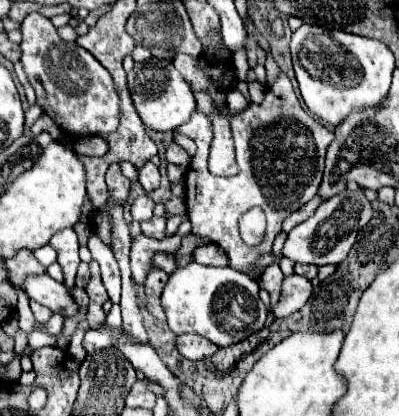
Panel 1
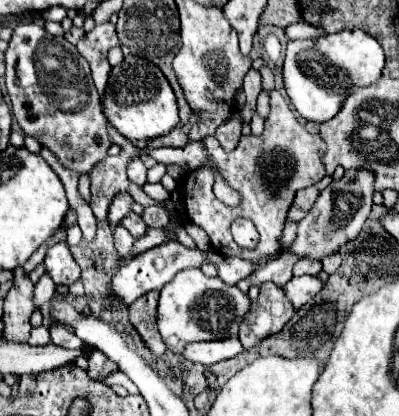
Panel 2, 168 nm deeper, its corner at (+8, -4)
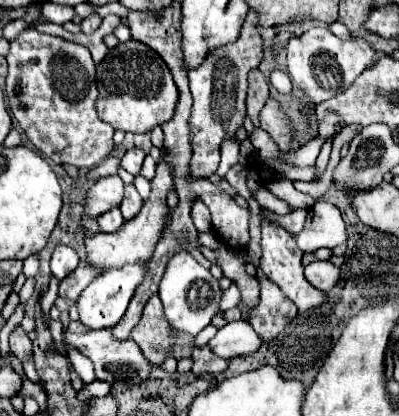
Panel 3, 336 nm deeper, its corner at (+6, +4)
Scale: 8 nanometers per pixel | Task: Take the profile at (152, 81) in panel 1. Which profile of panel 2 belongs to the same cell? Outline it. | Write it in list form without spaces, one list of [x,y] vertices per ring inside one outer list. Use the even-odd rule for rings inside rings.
[[[126,56],[122,64],[112,68],[102,106],[108,122],[132,142],[164,136],[180,122],[176,96],[172,88],[168,90],[166,76],[158,66],[154,66],[152,62],[144,62],[144,58],[138,56]]]

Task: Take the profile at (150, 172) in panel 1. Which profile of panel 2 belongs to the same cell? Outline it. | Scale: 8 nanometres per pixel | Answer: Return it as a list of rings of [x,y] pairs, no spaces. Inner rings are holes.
[[[134,158],[130,164],[128,164],[128,178],[138,184],[138,186],[144,186],[146,184],[146,166],[142,164],[140,158]]]

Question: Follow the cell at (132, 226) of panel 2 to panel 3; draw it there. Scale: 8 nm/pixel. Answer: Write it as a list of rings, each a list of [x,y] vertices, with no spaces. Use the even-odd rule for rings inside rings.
[[[128,184],[128,186],[126,186],[126,194],[124,194],[124,198],[122,198],[122,204],[120,204],[122,216],[124,216],[126,220],[134,218],[134,216],[140,212],[142,202],[144,202],[144,200],[140,198],[138,190],[134,188],[134,184]]]

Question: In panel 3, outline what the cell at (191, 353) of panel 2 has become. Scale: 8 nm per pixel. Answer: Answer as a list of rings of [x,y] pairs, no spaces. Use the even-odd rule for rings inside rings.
[[[238,320],[228,322],[224,328],[220,328],[208,344],[222,358],[236,358],[254,354],[264,344],[264,340],[254,332],[248,322]]]

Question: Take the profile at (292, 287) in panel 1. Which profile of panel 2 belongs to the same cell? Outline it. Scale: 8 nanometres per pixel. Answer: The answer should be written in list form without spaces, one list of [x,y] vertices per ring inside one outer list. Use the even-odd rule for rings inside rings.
[[[300,276],[300,278],[292,278],[286,286],[284,286],[284,294],[288,296],[290,304],[298,310],[302,304],[306,304],[314,294],[318,294],[322,290],[322,282],[316,276]]]

